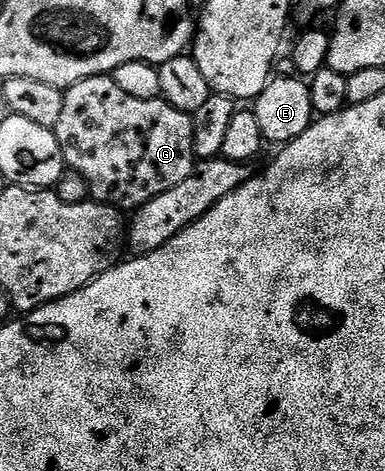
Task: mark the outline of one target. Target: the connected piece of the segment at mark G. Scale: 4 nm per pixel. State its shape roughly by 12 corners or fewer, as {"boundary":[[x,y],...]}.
{"boundary":[[109,75],[53,129],[99,204],[143,208],[194,172],[191,113]]}

